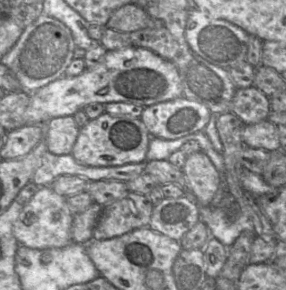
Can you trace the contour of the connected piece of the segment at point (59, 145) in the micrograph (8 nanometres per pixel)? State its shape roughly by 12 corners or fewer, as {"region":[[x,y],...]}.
{"region":[[73,116],[47,122],[46,146],[71,154],[80,128]]}

